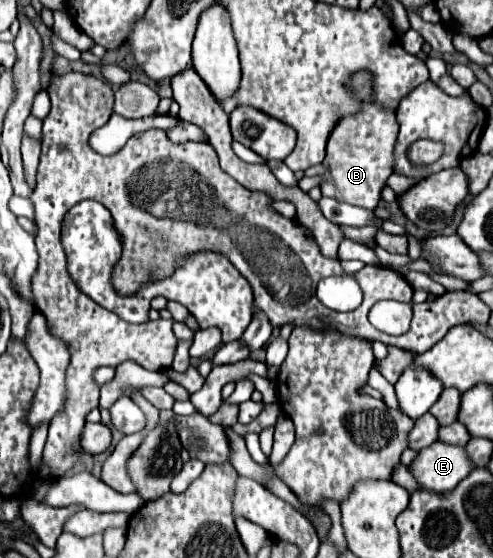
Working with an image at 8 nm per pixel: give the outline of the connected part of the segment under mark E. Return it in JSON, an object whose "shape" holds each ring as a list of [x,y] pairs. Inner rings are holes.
{"shape":[[[442,441],[422,449],[410,467],[418,483],[436,493],[454,489],[474,469],[464,447],[454,447]]]}

